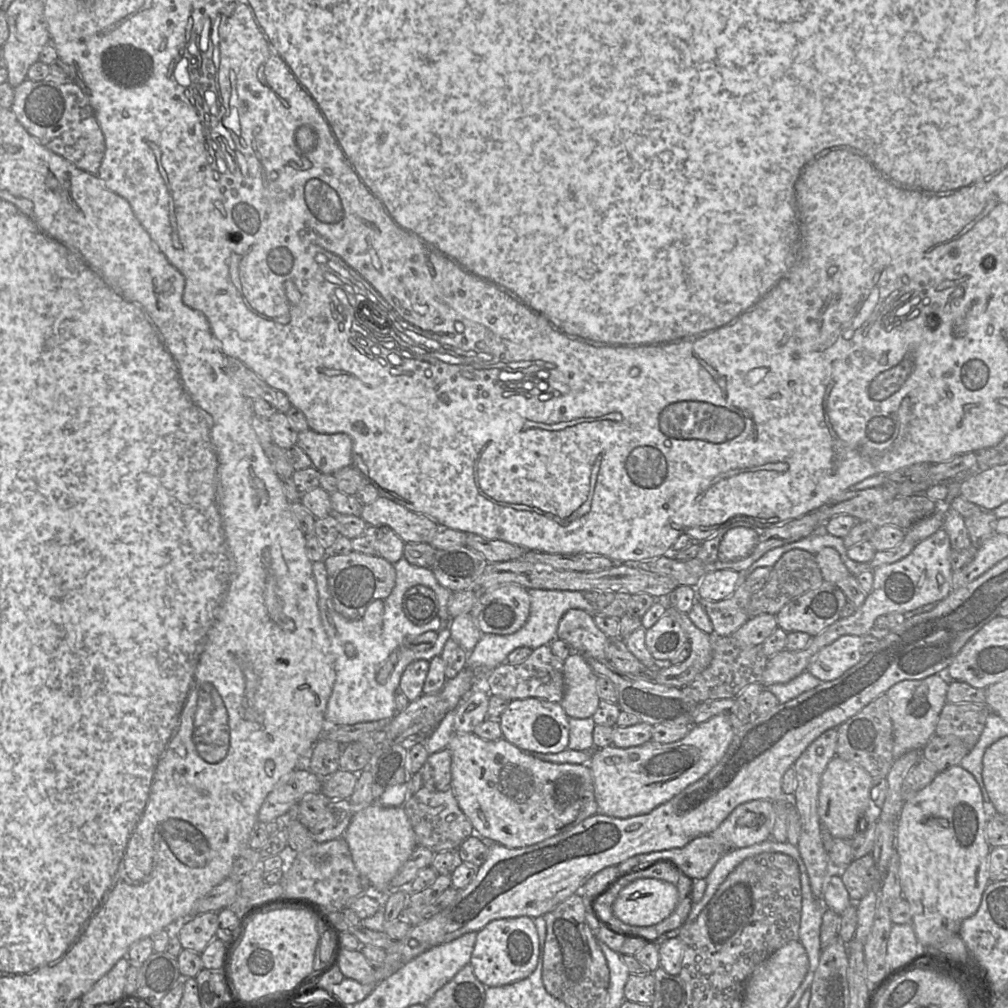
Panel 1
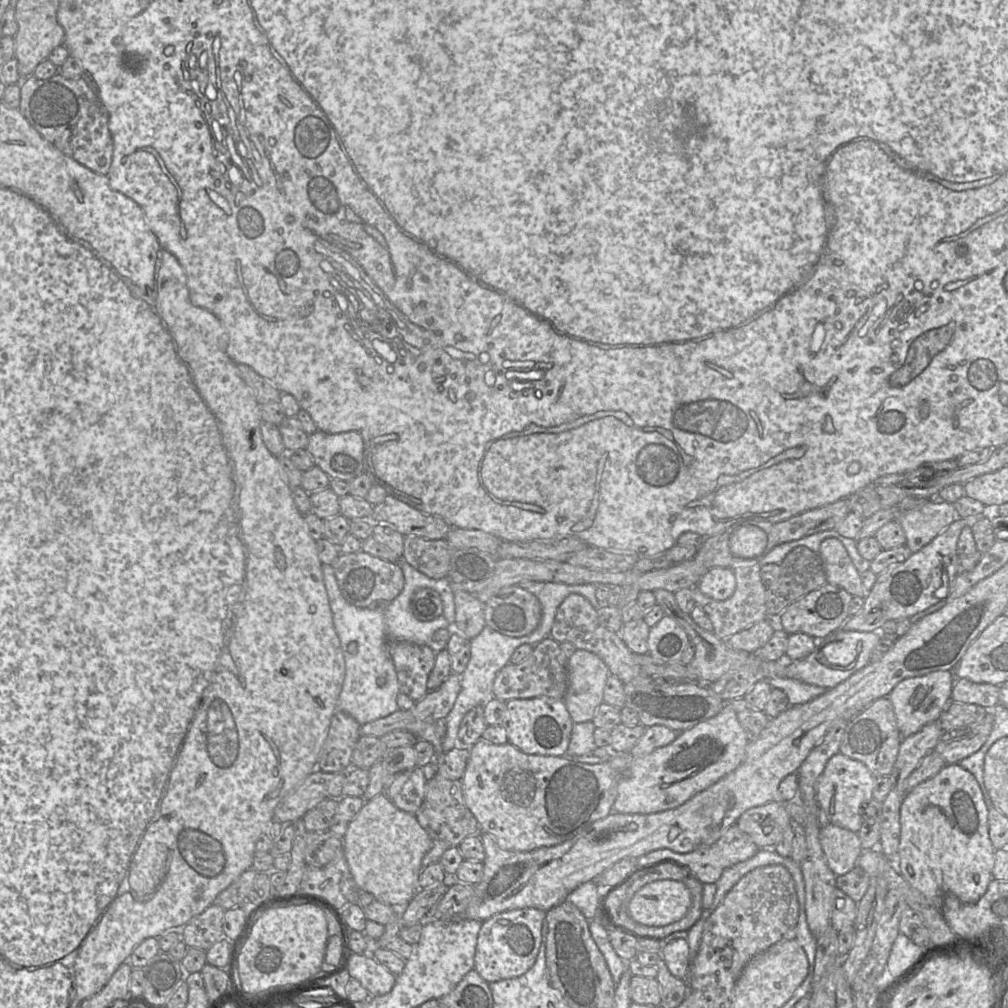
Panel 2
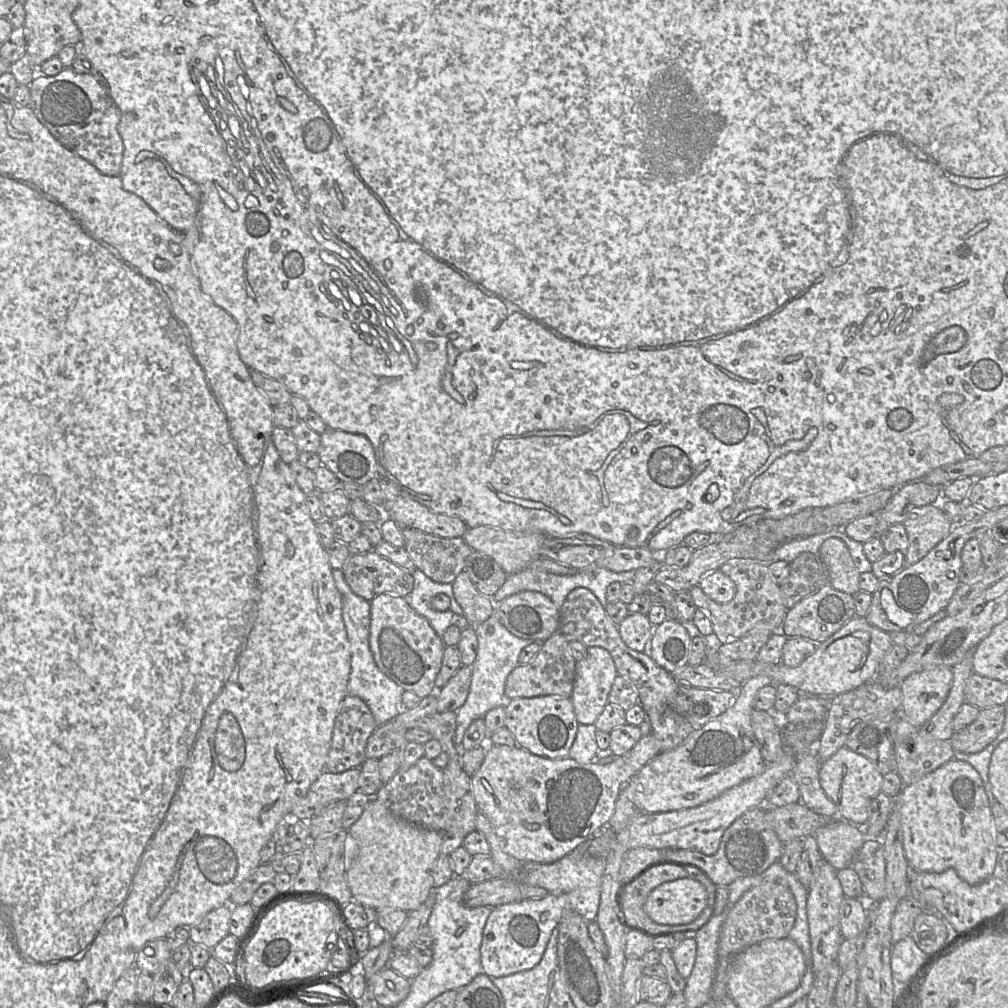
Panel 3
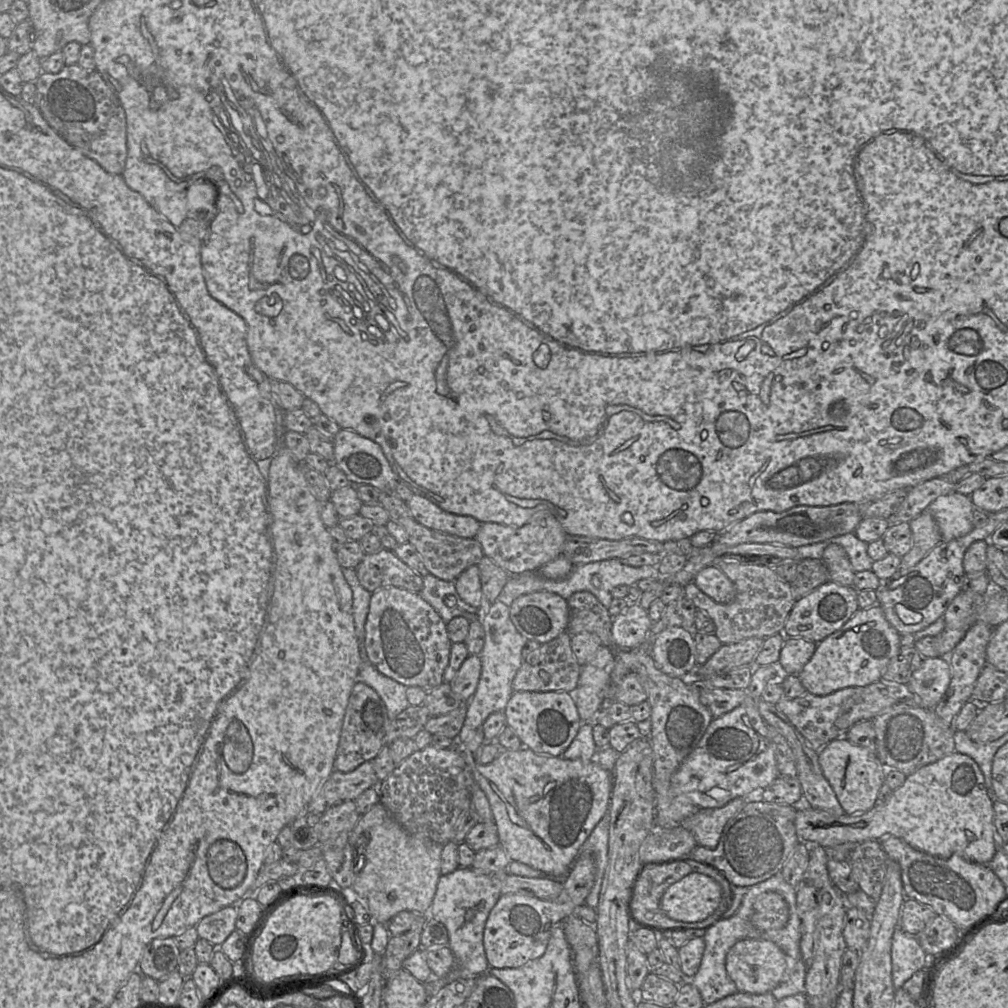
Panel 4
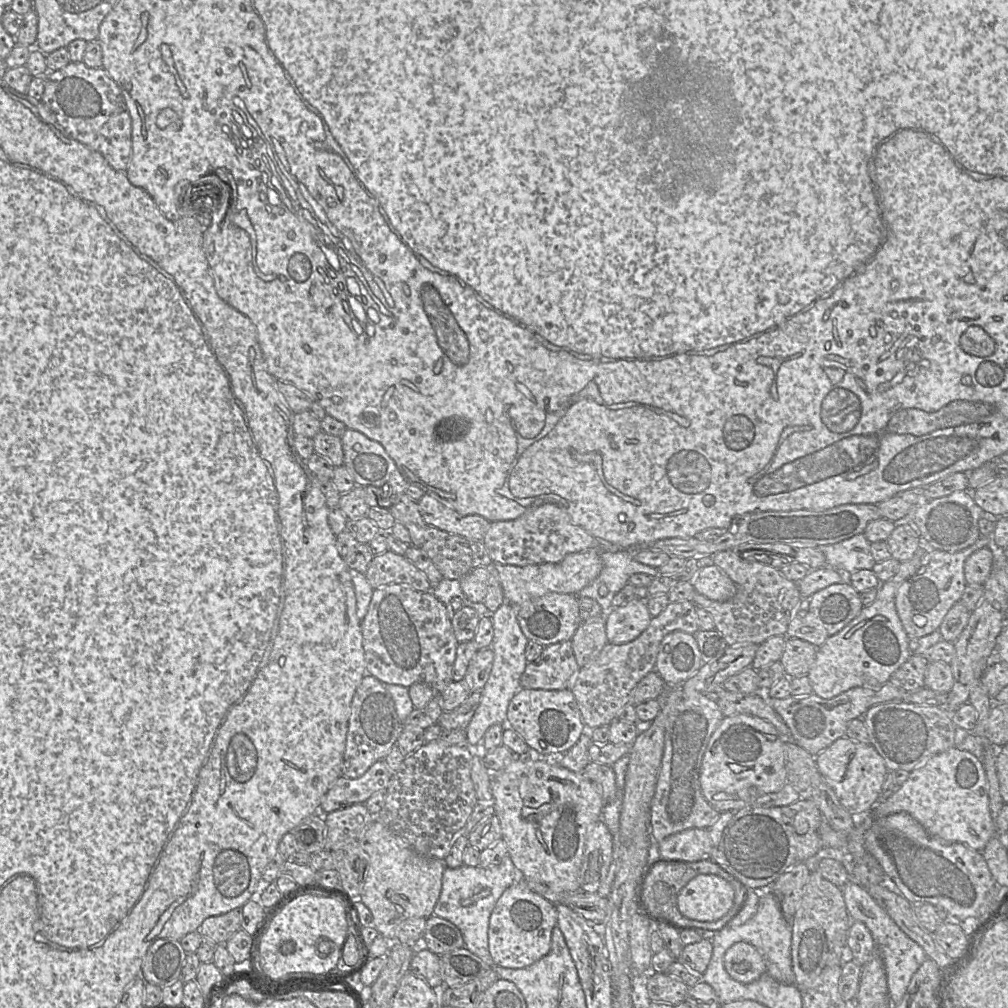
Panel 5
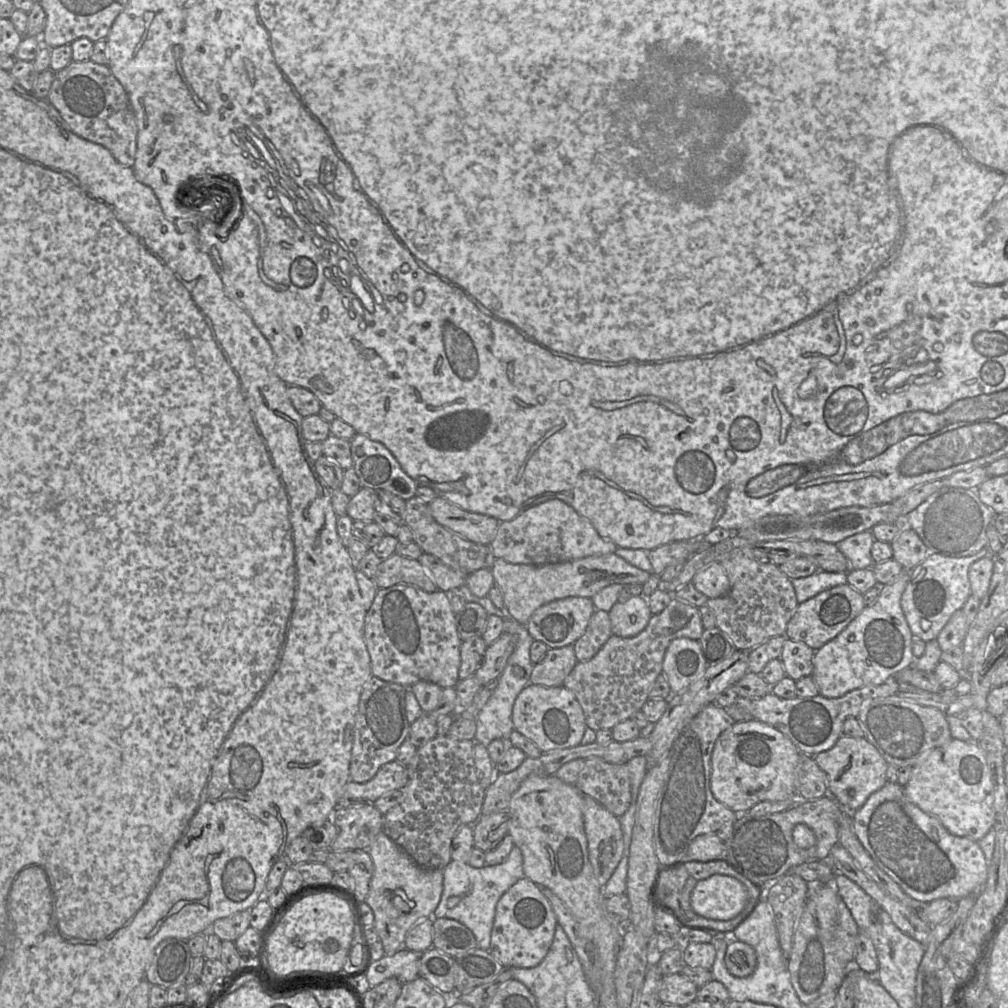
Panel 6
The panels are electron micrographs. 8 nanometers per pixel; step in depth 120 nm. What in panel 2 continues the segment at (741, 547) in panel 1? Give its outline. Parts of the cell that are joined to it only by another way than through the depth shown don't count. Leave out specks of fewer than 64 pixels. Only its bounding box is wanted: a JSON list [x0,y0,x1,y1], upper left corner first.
[729,524,768,559]

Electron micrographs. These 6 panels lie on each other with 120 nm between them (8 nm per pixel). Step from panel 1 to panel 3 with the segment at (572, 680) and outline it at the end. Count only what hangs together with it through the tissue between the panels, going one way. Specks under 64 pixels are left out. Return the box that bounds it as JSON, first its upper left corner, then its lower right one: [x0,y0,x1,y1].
[570,646,617,724]

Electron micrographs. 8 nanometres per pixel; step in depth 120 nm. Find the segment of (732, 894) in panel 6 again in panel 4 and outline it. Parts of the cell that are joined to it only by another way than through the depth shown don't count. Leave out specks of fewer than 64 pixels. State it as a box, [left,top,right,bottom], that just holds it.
[660,872,720,922]

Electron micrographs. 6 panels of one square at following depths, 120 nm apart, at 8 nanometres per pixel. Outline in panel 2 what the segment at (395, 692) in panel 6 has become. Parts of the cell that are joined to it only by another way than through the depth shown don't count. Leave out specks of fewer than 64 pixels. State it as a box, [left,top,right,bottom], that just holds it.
[317,710,361,773]

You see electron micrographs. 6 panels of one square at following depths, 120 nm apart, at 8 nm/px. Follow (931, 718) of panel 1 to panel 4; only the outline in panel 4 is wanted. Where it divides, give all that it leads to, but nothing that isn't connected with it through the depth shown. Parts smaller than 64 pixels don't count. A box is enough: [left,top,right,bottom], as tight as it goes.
[907,657,951,710]

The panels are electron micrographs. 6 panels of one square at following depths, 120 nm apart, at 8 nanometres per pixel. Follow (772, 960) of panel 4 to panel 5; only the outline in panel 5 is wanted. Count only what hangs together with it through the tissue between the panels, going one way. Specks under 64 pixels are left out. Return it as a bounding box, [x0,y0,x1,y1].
[724,942,767,984]

